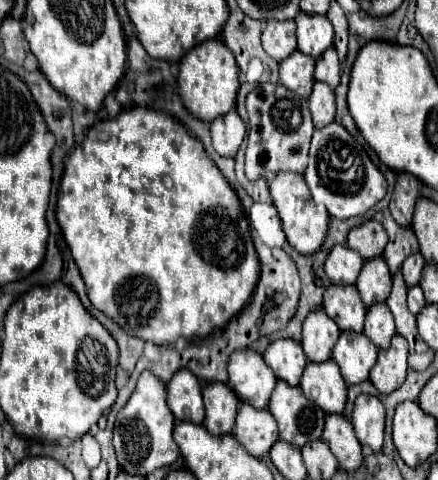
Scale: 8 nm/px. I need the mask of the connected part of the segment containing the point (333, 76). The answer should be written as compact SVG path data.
M328 48L318 60L316 60L316 70L314 78L318 82L328 84L332 90L340 84L340 64L338 64L338 54L334 48Z

